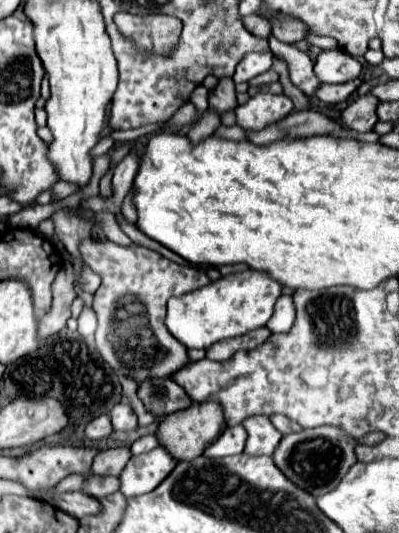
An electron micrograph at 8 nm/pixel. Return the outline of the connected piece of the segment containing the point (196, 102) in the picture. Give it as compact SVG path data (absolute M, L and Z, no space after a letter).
M197 86L191 93L190 102L201 112L208 109L209 90L204 86Z

